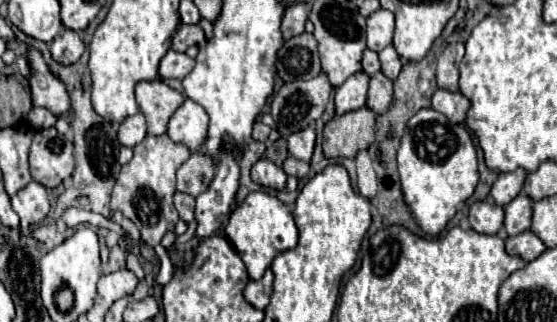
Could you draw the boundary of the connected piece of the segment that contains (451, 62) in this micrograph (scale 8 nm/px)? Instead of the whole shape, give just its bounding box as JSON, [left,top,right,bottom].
[437,44,465,92]

